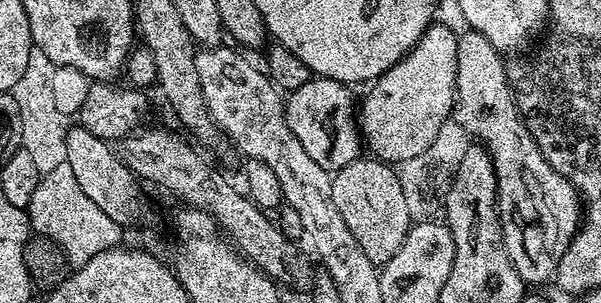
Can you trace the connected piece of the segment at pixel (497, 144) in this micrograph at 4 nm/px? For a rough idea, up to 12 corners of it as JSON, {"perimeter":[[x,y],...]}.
{"perimeter":[[483,33],[457,37],[452,118],[493,159],[505,252],[557,273],[583,218]]}

